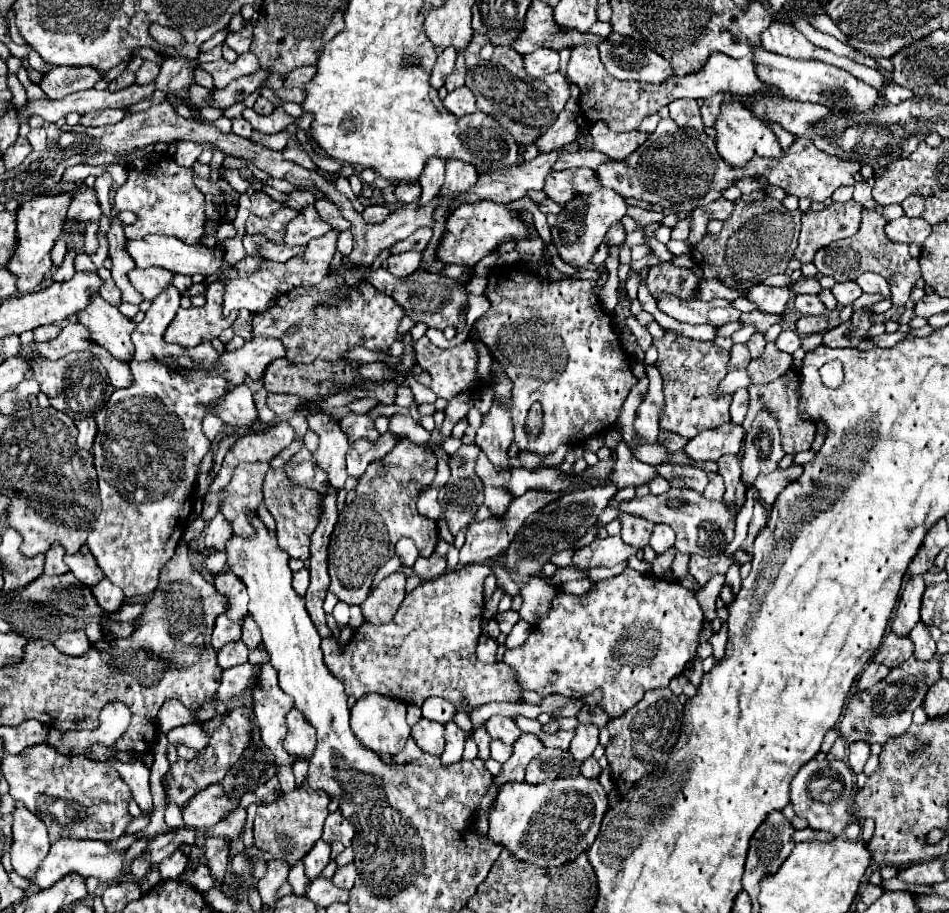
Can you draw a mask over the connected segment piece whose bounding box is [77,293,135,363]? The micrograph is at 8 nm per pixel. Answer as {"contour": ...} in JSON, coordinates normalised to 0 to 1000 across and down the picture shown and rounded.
{"contour":[[[100,321],[96,323],[96,332],[81,343],[81,352],[94,360],[94,371],[100,378],[113,382],[121,393],[136,398],[142,384],[138,373],[142,354],[130,347],[123,336],[111,332]]]}

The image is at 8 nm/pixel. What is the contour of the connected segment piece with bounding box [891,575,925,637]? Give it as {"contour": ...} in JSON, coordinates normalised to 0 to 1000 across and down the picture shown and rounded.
{"contour":[[[964,630],[964,632],[956,634],[956,639],[954,639],[949,652],[947,652],[943,680],[941,680],[941,687],[939,687],[943,696],[956,698],[956,693],[968,680],[968,665],[970,665],[973,647],[975,647],[973,630]]]}

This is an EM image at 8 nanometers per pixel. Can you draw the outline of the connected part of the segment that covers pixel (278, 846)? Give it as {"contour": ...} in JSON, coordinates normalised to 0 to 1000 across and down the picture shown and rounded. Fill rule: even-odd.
{"contour":[[[323,860],[313,862],[307,869],[296,869],[288,880],[273,882],[267,904],[269,926],[275,932],[286,934],[288,941],[298,941],[300,945],[305,945],[305,950],[309,950],[338,919],[340,899],[347,893],[345,882],[347,871],[342,866],[328,866],[328,862]]]}

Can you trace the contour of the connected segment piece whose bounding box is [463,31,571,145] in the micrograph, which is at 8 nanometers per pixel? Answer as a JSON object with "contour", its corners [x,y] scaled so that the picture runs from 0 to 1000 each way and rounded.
{"contour":[[[503,34],[498,36],[498,43],[488,60],[492,67],[490,93],[498,100],[503,119],[526,130],[526,135],[545,152],[545,157],[557,159],[568,148],[572,148],[572,143],[585,135],[587,126],[593,122],[597,108],[602,106],[600,91],[589,78],[572,87],[557,87],[557,82],[549,78],[549,71],[534,73],[530,49],[517,47],[513,38],[505,38]]]}

